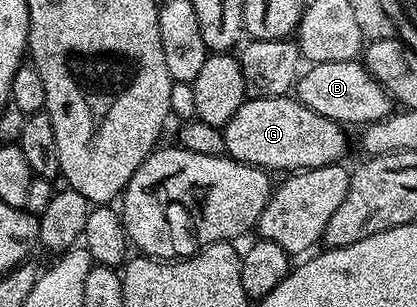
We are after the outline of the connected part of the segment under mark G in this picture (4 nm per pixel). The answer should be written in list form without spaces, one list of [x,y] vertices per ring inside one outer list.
[[[291,95],[245,99],[244,104],[238,106],[238,114],[230,118],[222,131],[225,153],[232,159],[279,174],[339,164],[348,148],[348,136],[344,133],[347,131],[342,125],[316,114]]]

